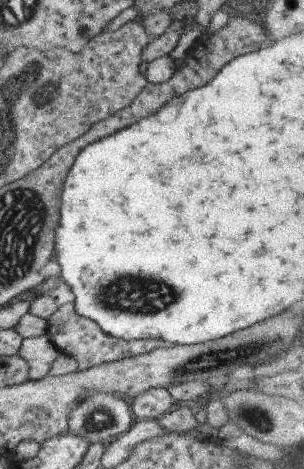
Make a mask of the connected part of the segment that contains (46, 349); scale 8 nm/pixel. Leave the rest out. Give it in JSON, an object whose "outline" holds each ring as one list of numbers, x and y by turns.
{"outline":[[46,334,25,337,20,342,18,355,28,364,28,378,43,378,58,357,57,350]]}

